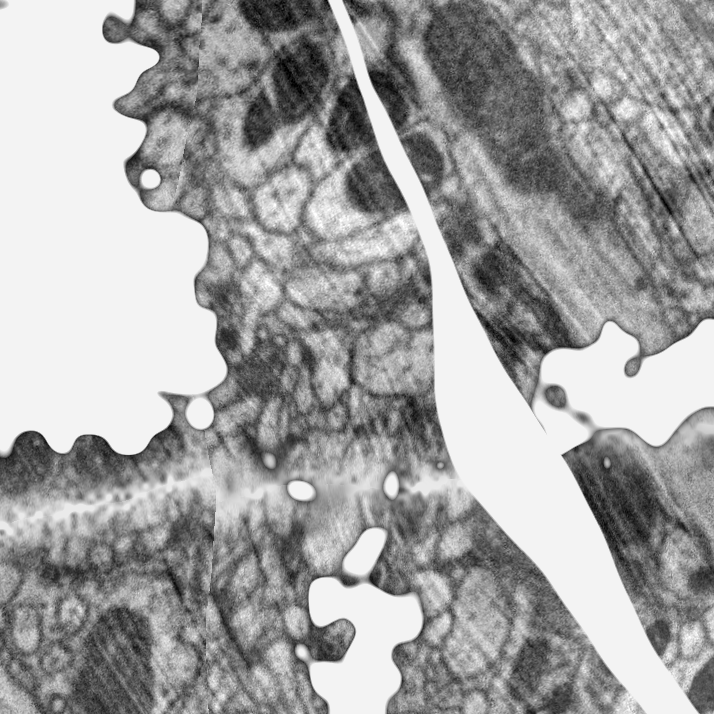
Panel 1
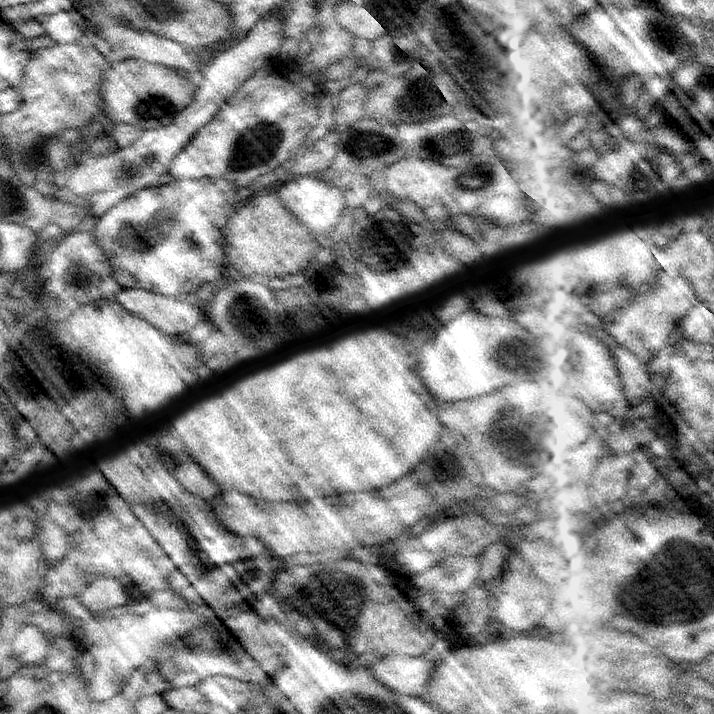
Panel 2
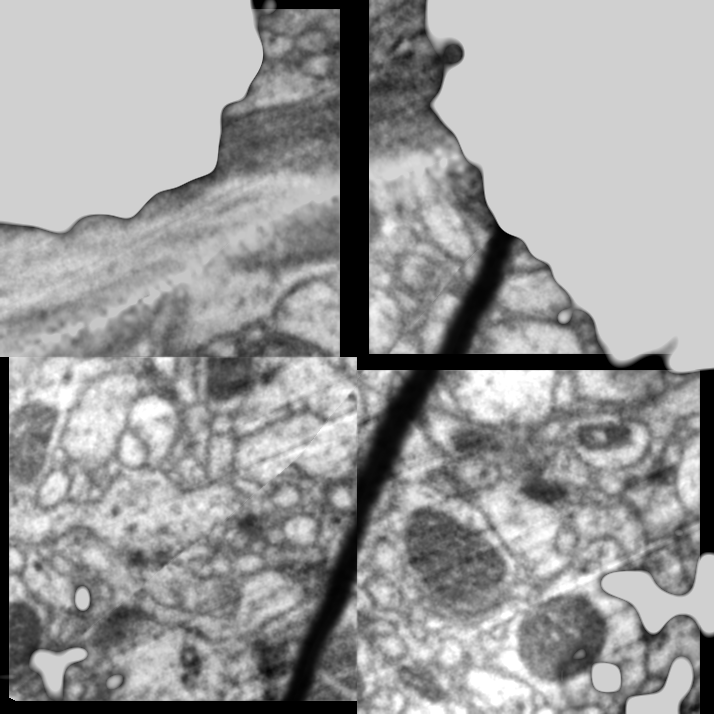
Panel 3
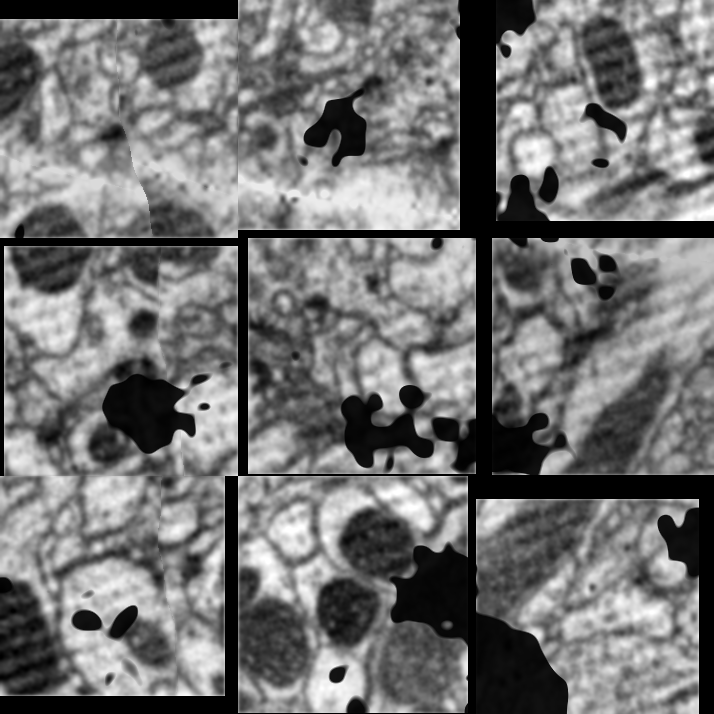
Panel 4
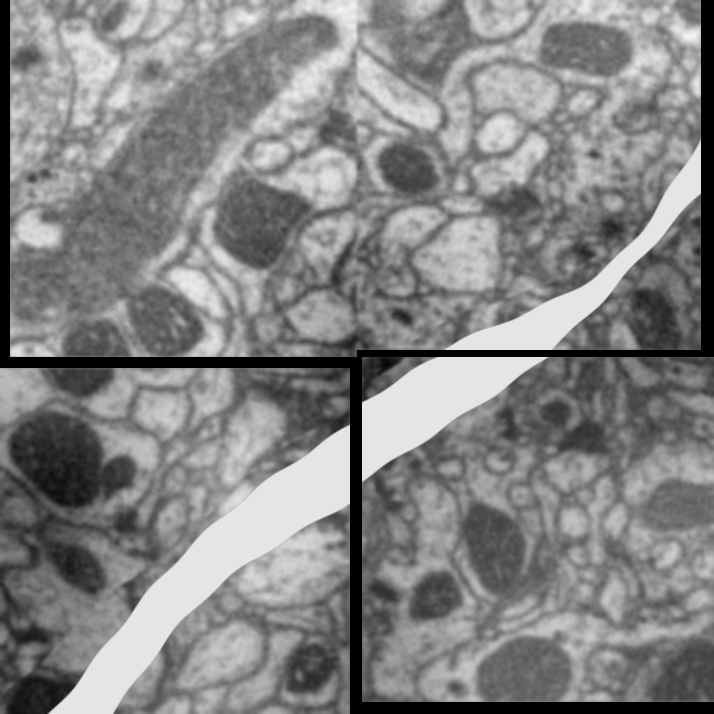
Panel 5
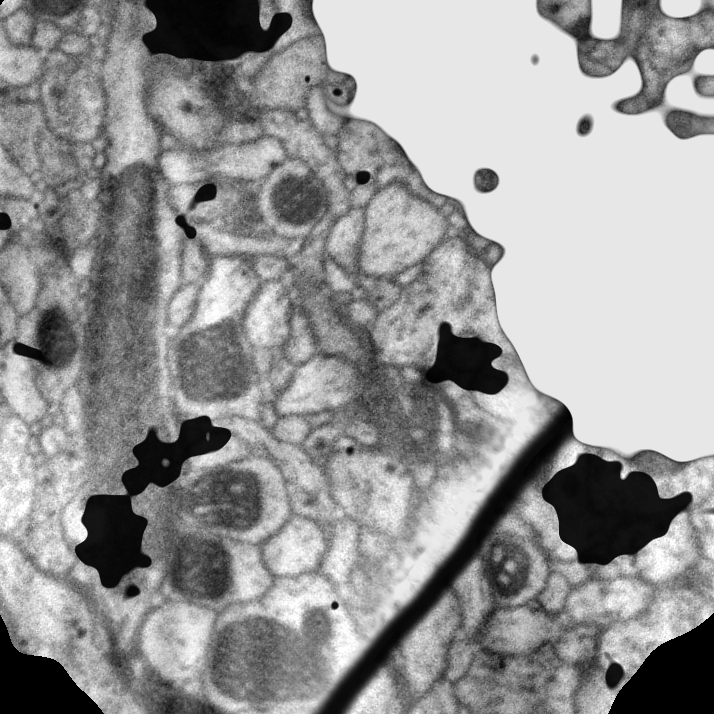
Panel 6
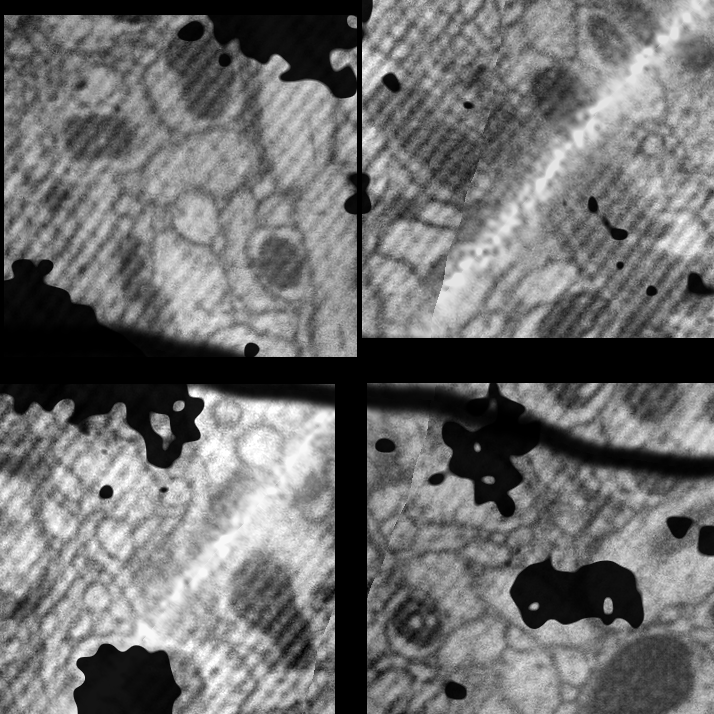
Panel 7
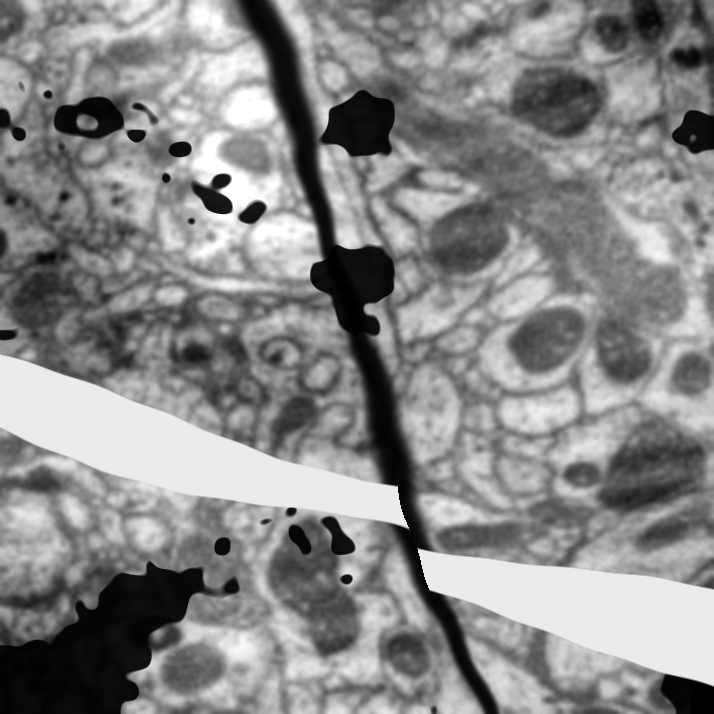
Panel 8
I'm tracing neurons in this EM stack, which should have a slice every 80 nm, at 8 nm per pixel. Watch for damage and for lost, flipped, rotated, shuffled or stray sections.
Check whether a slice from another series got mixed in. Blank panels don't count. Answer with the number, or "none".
2

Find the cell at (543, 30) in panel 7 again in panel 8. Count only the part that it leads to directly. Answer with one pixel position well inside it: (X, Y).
(548, 26)

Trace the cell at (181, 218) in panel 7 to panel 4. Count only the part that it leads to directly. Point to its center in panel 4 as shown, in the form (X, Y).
(534, 154)

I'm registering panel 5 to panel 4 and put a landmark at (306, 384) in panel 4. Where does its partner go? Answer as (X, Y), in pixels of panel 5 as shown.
(310, 407)

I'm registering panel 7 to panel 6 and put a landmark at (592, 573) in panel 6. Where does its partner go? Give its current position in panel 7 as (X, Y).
(329, 682)

